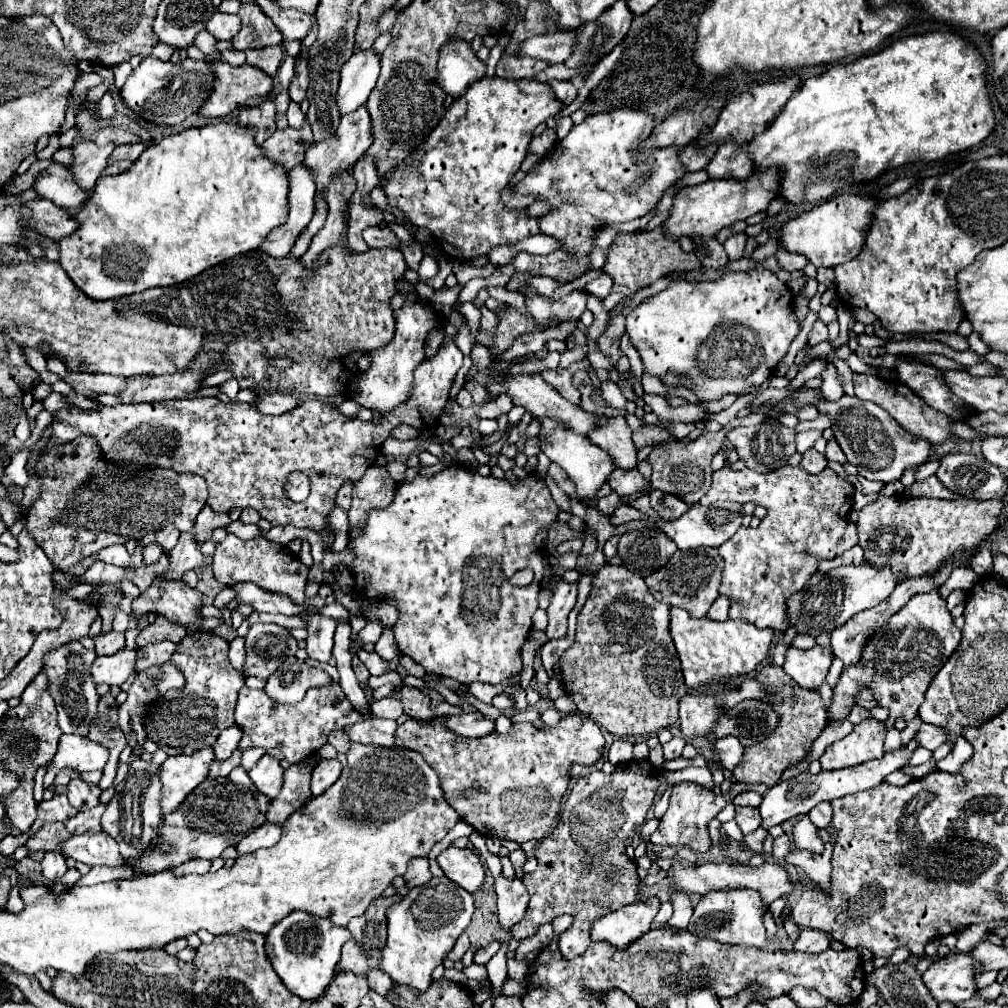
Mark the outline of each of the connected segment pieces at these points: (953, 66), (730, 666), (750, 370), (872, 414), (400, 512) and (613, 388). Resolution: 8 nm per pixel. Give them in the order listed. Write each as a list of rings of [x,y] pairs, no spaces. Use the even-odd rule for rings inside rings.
[[[926,32],[926,34],[918,34],[918,36],[908,36],[902,40],[896,40],[894,44],[890,44],[886,50],[878,52],[878,54],[870,54],[862,56],[858,60],[854,60],[852,64],[844,64],[844,66],[832,66],[830,70],[826,70],[820,76],[812,76],[808,80],[804,80],[804,84],[796,90],[796,94],[792,94],[792,98],[786,102],[782,114],[768,126],[768,130],[764,130],[762,134],[758,134],[750,144],[750,158],[756,164],[756,170],[766,170],[768,166],[780,166],[784,170],[784,180],[780,184],[780,196],[784,196],[790,204],[818,204],[820,200],[832,196],[836,190],[850,186],[854,182],[868,182],[874,180],[876,176],[880,176],[886,170],[892,170],[896,166],[908,164],[908,162],[934,162],[934,160],[942,160],[948,154],[960,154],[966,152],[970,148],[976,148],[982,140],[986,140],[988,134],[992,134],[996,122],[994,122],[994,110],[990,106],[990,98],[988,98],[988,90],[986,90],[986,62],[980,54],[978,48],[974,48],[972,44],[968,44],[964,38],[960,38],[958,34],[952,32]]]
[[[672,608],[670,632],[678,650],[678,658],[682,660],[682,674],[688,688],[698,690],[706,684],[728,684],[736,676],[750,674],[758,664],[768,658],[770,644],[774,638],[774,630],[756,628],[754,624],[742,620],[726,620],[712,622],[708,618],[690,618],[686,610]]]
[[[758,266],[756,270],[724,274],[716,280],[672,280],[666,290],[652,298],[646,298],[628,318],[626,332],[632,344],[638,348],[644,370],[662,376],[678,374],[686,388],[690,388],[700,400],[720,400],[726,394],[740,394],[748,386],[760,386],[770,378],[776,364],[788,352],[790,342],[800,332],[800,322],[792,310],[792,292],[782,284],[774,272]]]
[[[844,394],[836,402],[822,400],[818,404],[818,412],[830,416],[832,422],[830,428],[834,430],[834,438],[838,440],[842,452],[846,454],[846,460],[852,466],[856,466],[858,474],[864,476],[866,480],[880,480],[880,482],[900,480],[906,468],[924,464],[932,454],[930,442],[902,430],[902,426],[898,426],[894,418],[890,418],[890,414],[886,414],[886,410],[876,406],[874,402],[864,402]]]
[[[454,464],[454,466],[446,466],[444,470],[436,472],[430,478],[416,476],[410,484],[398,484],[396,496],[388,508],[374,510],[368,514],[368,524],[364,530],[352,530],[350,532],[350,548],[356,554],[354,562],[348,566],[352,570],[354,582],[356,582],[354,590],[366,600],[382,600],[384,596],[396,598],[396,608],[400,610],[400,618],[394,626],[394,636],[396,636],[398,648],[402,654],[410,656],[416,664],[420,664],[426,673],[446,676],[446,678],[458,680],[462,684],[470,684],[476,680],[486,682],[486,684],[500,684],[506,678],[522,672],[520,650],[522,650],[522,644],[526,642],[528,632],[532,628],[532,614],[538,610],[538,592],[540,592],[540,584],[544,580],[544,568],[548,566],[548,558],[546,558],[544,550],[540,550],[534,544],[534,538],[540,530],[548,530],[554,524],[558,512],[560,510],[554,504],[546,482],[542,478],[538,478],[536,474],[528,474],[526,478],[518,478],[516,484],[512,484],[506,478],[498,480],[494,476],[480,476],[474,470],[468,470],[468,468]],[[524,568],[534,570],[534,582],[528,586],[512,586],[510,576],[516,574],[518,570],[524,570]]]
[[[607,380],[601,384],[602,397],[613,408],[625,408],[628,400],[622,395],[616,383]]]

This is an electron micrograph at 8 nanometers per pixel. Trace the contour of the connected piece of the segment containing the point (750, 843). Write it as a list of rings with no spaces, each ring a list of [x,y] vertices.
[[[760,828],[754,830],[752,834],[744,836],[740,848],[742,848],[742,850],[750,850],[750,852],[762,852],[762,842],[764,842],[766,834],[768,834],[768,832],[764,832],[764,830],[760,830]]]

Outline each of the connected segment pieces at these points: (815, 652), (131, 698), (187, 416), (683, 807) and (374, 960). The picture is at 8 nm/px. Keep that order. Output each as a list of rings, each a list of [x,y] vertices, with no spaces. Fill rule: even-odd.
[[[790,646],[786,652],[784,672],[802,688],[818,688],[832,664],[830,646],[814,646],[810,650],[800,650]]]
[[[170,660],[164,662],[162,666],[154,666],[154,668],[150,668],[150,670],[136,672],[136,678],[134,678],[132,686],[128,688],[128,700],[118,706],[118,728],[124,732],[124,738],[126,738],[128,746],[132,748],[132,752],[144,746],[144,740],[146,740],[144,718],[146,718],[148,708],[150,708],[158,698],[162,698],[168,690],[180,690],[180,688],[184,688],[184,684],[186,684],[186,680],[184,680],[184,676],[182,676],[182,670],[178,670]]]
[[[454,340],[444,344],[440,352],[424,360],[414,372],[414,390],[408,402],[398,406],[396,410],[382,416],[380,424],[374,426],[372,422],[360,422],[356,418],[346,418],[336,412],[332,406],[320,400],[306,400],[302,406],[286,412],[282,416],[266,416],[258,412],[250,404],[242,402],[220,402],[218,398],[202,398],[196,396],[192,400],[170,400],[170,402],[156,402],[156,404],[118,404],[118,406],[102,406],[96,410],[80,410],[80,408],[62,408],[54,412],[52,420],[52,436],[46,444],[46,450],[52,448],[52,442],[62,446],[74,442],[78,436],[92,436],[96,438],[98,450],[106,462],[114,464],[136,464],[146,470],[154,468],[172,468],[174,472],[192,472],[206,480],[208,484],[208,506],[214,512],[230,512],[234,508],[254,508],[258,510],[260,518],[268,520],[272,526],[296,526],[296,528],[310,528],[322,532],[324,550],[332,550],[334,536],[330,534],[328,516],[334,508],[336,492],[346,482],[358,482],[362,474],[376,462],[380,454],[382,442],[390,436],[392,428],[398,424],[408,424],[414,428],[426,428],[430,422],[438,420],[442,408],[450,396],[450,388],[454,382],[456,372],[462,366],[462,352],[456,348]],[[290,472],[302,472],[312,482],[312,492],[304,502],[292,502],[284,496],[284,482]]]
[[[682,782],[678,786],[672,788],[672,796],[670,796],[670,806],[666,810],[666,814],[662,816],[660,820],[660,826],[658,830],[650,836],[650,842],[656,844],[658,848],[666,848],[666,846],[684,846],[684,848],[690,848],[698,854],[702,852],[708,852],[710,846],[712,846],[712,840],[710,840],[710,834],[708,834],[708,822],[712,818],[716,818],[716,814],[728,806],[732,802],[734,796],[746,792],[746,790],[756,790],[758,794],[766,794],[768,786],[766,784],[740,784],[740,782],[734,782],[730,792],[726,794],[714,794],[706,788],[702,788],[700,784],[694,784],[694,782]]]
[[[400,894],[392,896],[390,902],[386,898],[378,898],[362,916],[348,922],[346,928],[350,930],[352,938],[342,946],[340,970],[350,970],[358,976],[366,976],[370,968],[378,968],[380,952],[386,944],[386,908],[400,900]]]

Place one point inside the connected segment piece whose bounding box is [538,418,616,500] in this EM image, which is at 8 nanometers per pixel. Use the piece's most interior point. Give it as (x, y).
(588, 466)

